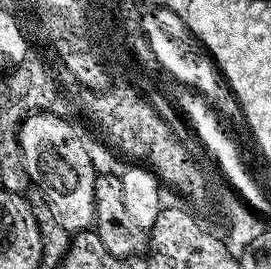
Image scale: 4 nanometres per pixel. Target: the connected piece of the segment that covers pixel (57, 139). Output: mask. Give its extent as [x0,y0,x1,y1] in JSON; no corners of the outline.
[18,112,98,235]

